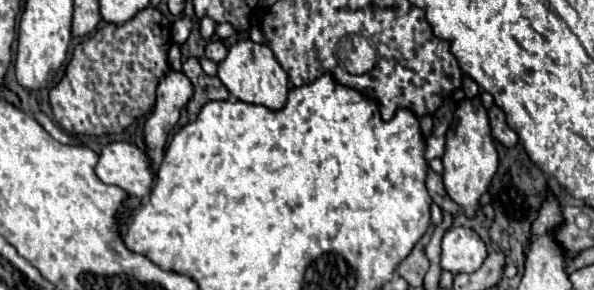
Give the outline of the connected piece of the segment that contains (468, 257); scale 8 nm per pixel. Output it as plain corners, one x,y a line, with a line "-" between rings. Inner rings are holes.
451,228
441,242
441,266
449,272
479,270
487,258
487,244
471,228

